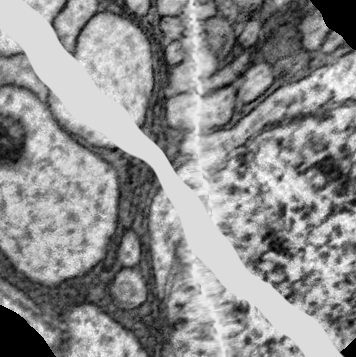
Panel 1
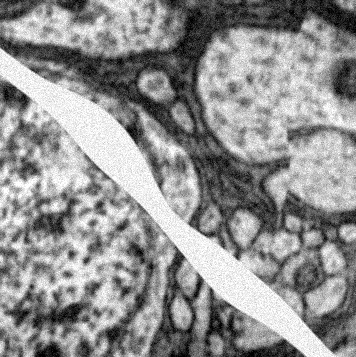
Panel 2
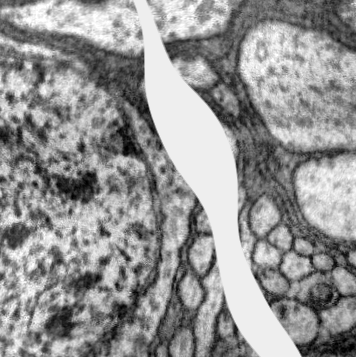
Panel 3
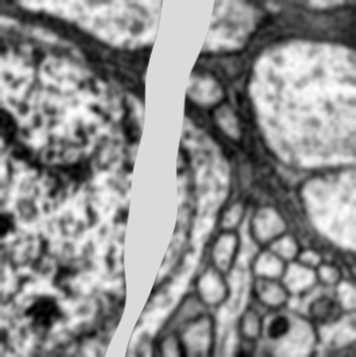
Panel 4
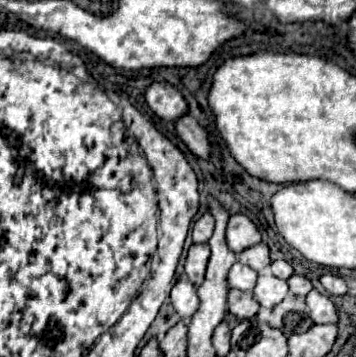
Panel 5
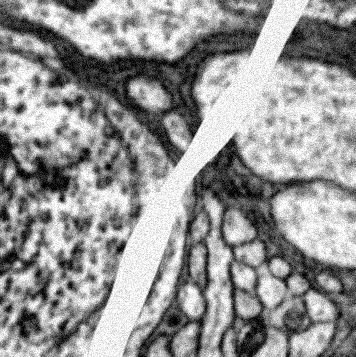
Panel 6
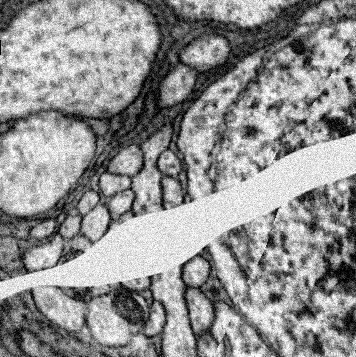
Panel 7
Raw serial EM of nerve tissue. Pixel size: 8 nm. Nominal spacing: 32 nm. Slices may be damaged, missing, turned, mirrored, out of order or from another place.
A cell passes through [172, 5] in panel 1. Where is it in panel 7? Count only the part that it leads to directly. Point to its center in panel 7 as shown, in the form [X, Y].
[47, 256]

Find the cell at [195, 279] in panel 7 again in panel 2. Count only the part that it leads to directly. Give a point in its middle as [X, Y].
[181, 311]

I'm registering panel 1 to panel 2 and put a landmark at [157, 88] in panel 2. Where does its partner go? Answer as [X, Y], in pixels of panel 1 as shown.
[130, 284]

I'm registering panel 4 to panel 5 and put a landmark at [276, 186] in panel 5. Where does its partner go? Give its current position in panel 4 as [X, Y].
[309, 175]

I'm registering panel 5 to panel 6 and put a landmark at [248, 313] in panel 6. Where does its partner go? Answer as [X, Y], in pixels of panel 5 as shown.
[244, 312]

